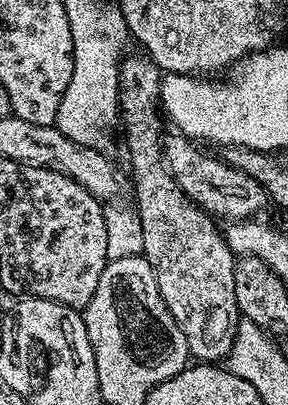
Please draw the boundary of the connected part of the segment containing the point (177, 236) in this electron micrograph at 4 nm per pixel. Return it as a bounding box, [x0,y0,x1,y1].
[119,54,239,362]

